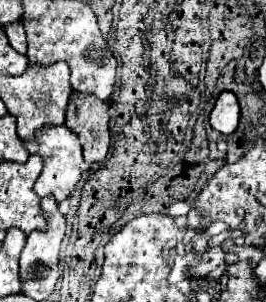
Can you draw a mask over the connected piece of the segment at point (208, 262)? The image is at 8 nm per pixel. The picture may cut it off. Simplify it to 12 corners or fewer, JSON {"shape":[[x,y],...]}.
{"shape":[[207,242],[188,276],[219,279],[226,272],[220,245]]}

